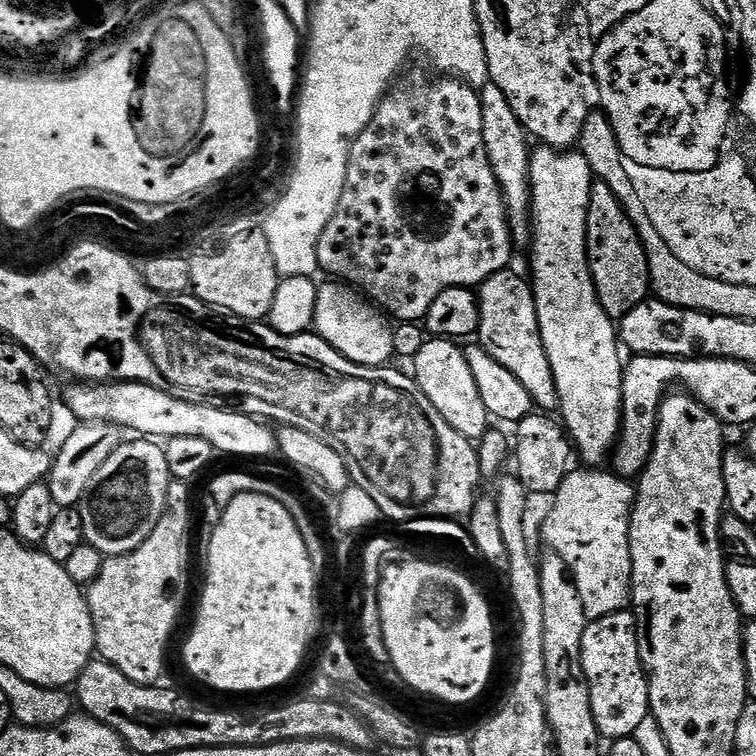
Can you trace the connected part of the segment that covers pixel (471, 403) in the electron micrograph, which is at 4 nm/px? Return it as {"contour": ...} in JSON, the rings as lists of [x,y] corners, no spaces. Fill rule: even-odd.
{"contour":[[[428,338],[414,357],[416,385],[430,398],[434,410],[458,430],[468,440],[478,442],[487,434],[490,417],[486,405],[482,403],[482,393],[478,390],[478,382],[474,382],[474,373],[470,370],[470,362],[466,362],[464,348],[452,338]]]}

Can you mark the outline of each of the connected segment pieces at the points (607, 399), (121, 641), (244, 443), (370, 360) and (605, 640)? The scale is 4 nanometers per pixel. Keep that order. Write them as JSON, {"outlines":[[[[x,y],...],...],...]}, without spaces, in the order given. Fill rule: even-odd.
{"outlines":[[[[547,146],[537,147],[530,162],[530,186],[532,187],[532,297],[536,300],[538,326],[542,342],[546,346],[546,358],[550,358],[550,370],[554,374],[554,386],[558,401],[558,416],[564,431],[572,442],[579,463],[584,466],[600,466],[609,459],[616,439],[620,437],[620,421],[624,418],[622,378],[625,361],[620,360],[622,345],[618,328],[602,310],[596,287],[588,265],[586,242],[586,214],[590,206],[590,190],[594,183],[590,162],[579,150],[564,151]]],[[[172,480],[164,513],[154,530],[150,530],[150,538],[133,552],[107,557],[98,576],[86,588],[99,659],[122,670],[130,682],[149,686],[161,683],[168,639],[184,608],[188,559],[192,556],[192,508],[188,505],[188,488],[185,481]]],[[[119,381],[111,384],[93,386],[82,382],[70,385],[66,392],[66,404],[81,423],[90,421],[106,421],[117,424],[121,429],[134,430],[136,434],[146,438],[159,438],[167,442],[174,438],[202,438],[210,442],[210,446],[217,452],[225,452],[228,456],[268,456],[277,451],[276,432],[273,431],[265,421],[247,416],[244,412],[237,412],[230,408],[219,408],[218,406],[202,406],[194,402],[182,402],[182,398],[174,398],[154,386],[132,381]]],[[[326,280],[317,287],[313,325],[317,335],[355,364],[383,367],[395,355],[389,319],[357,289],[341,281]]],[[[631,610],[606,614],[597,620],[589,620],[582,634],[582,670],[588,683],[590,710],[594,710],[594,722],[605,741],[633,737],[642,720],[649,716],[648,676],[638,650],[636,637],[636,613]]]]}

